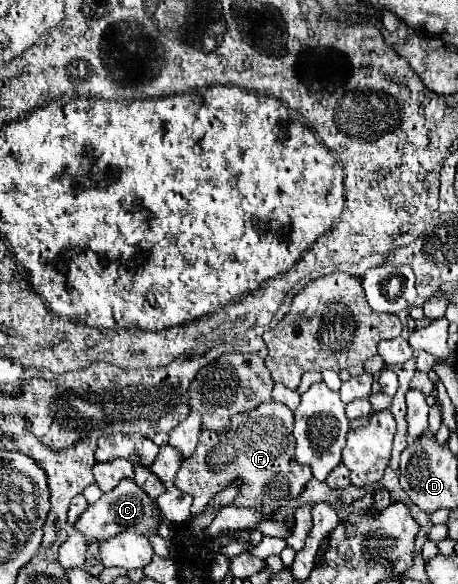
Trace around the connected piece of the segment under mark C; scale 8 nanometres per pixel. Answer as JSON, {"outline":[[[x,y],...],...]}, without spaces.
{"outline":[[[120,481],[118,487],[114,487],[114,491],[104,493],[94,505],[90,505],[86,509],[86,513],[80,515],[76,529],[88,537],[90,541],[106,541],[118,533],[130,531],[130,533],[138,533],[138,535],[156,535],[158,533],[158,525],[160,525],[160,517],[150,517],[150,513],[154,513],[156,503],[150,501],[150,497],[146,497],[146,493],[142,493],[142,489],[138,489],[138,485],[134,485],[134,481]]]}

